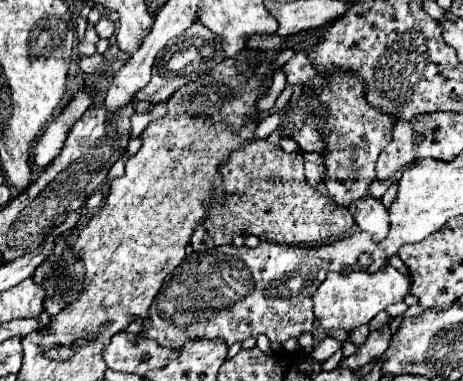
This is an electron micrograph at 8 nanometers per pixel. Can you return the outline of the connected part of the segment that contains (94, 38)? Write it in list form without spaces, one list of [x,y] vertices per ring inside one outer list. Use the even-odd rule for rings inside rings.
[[[90,25],[90,27],[86,29],[84,41],[80,41],[80,45],[78,45],[78,55],[80,55],[80,57],[92,55],[92,53],[96,51],[96,43],[98,43],[98,35],[96,35],[96,29]]]

